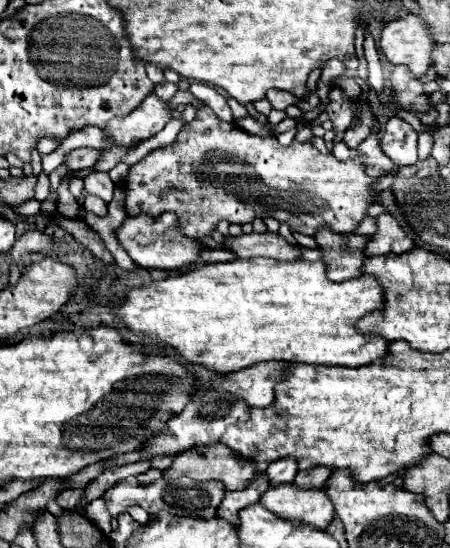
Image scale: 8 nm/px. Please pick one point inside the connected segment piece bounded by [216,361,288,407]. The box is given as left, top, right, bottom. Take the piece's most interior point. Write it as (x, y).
(255, 385)

